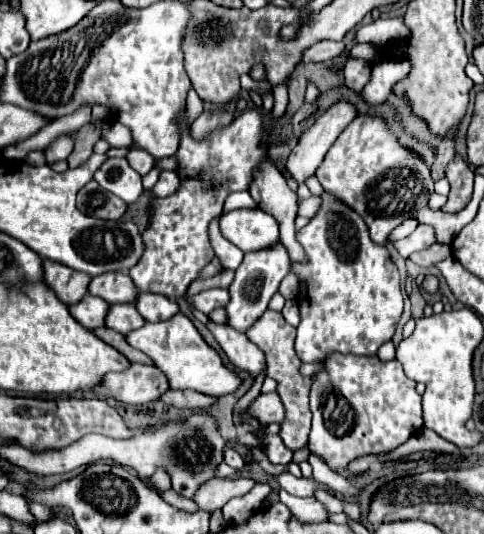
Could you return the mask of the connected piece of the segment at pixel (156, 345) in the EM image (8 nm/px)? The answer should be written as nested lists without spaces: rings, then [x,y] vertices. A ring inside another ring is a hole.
[[[182,313],[162,323],[146,323],[142,329],[132,331],[126,341],[154,359],[156,367],[170,379],[170,389],[194,389],[204,395],[222,397],[234,393],[242,385],[238,373],[222,363],[220,355],[202,339],[192,321]]]

